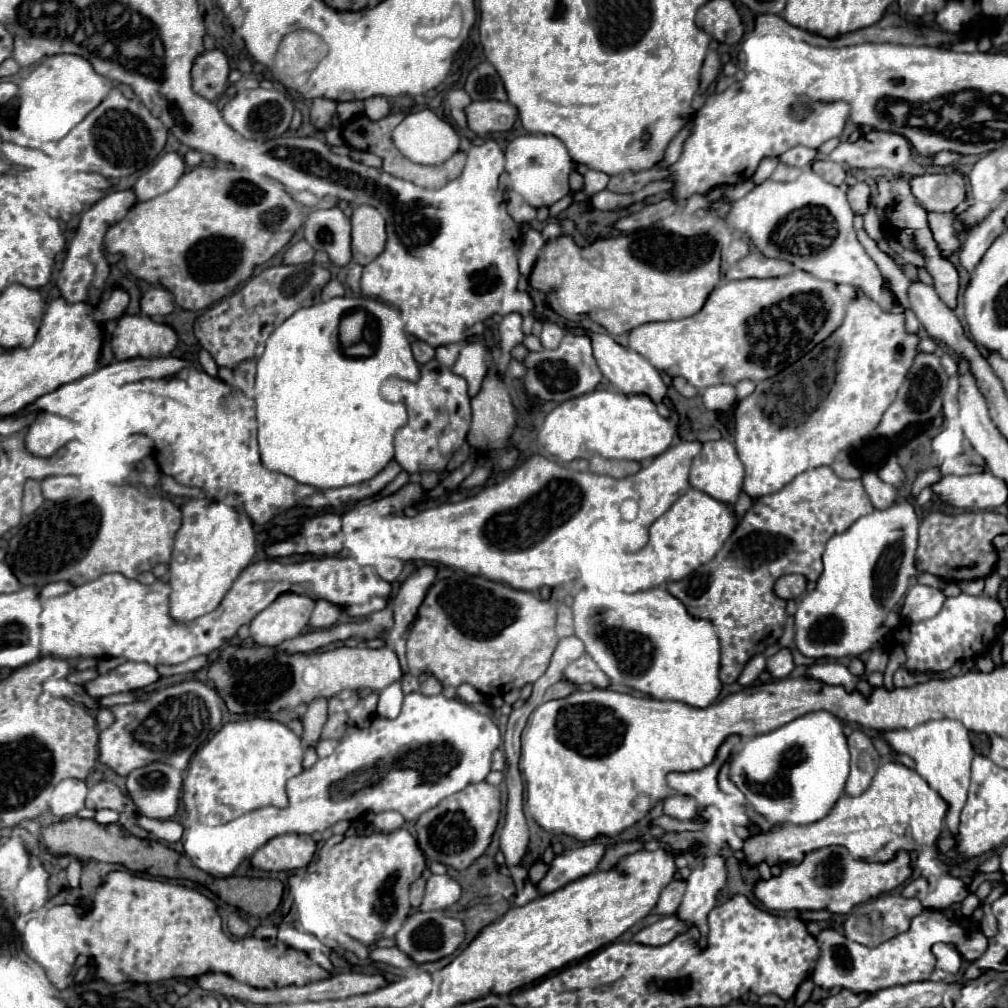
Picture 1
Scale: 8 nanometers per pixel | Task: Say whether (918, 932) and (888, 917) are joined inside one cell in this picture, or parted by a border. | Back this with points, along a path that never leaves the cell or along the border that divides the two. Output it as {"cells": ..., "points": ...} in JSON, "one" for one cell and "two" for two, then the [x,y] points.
{"cells":"two","points":[[858,943],[867,947],[878,947],[881,943],[907,931],[911,921],[919,913],[922,913],[924,908]]}

